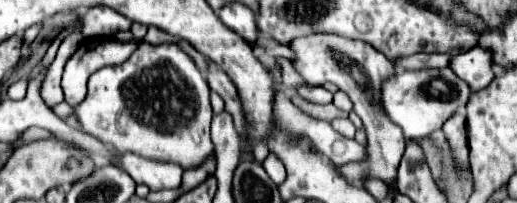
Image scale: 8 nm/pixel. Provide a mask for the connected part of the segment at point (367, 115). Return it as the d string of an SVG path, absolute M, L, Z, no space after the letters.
M311 34L305 38L297 38L291 42L291 48L297 56L295 70L313 86L321 86L325 82L337 84L351 98L355 114L363 120L367 132L367 146L365 146L367 158L337 166L339 174L343 174L343 178L347 178L347 182L351 184L363 182L363 178L379 178L385 184L395 182L395 172L405 150L405 138L399 126L395 126L387 118L387 114L383 114L383 106L379 102L383 78L391 78L391 74L395 74L395 64L387 60L383 54L379 54L379 50L375 50L371 44L335 34Z

